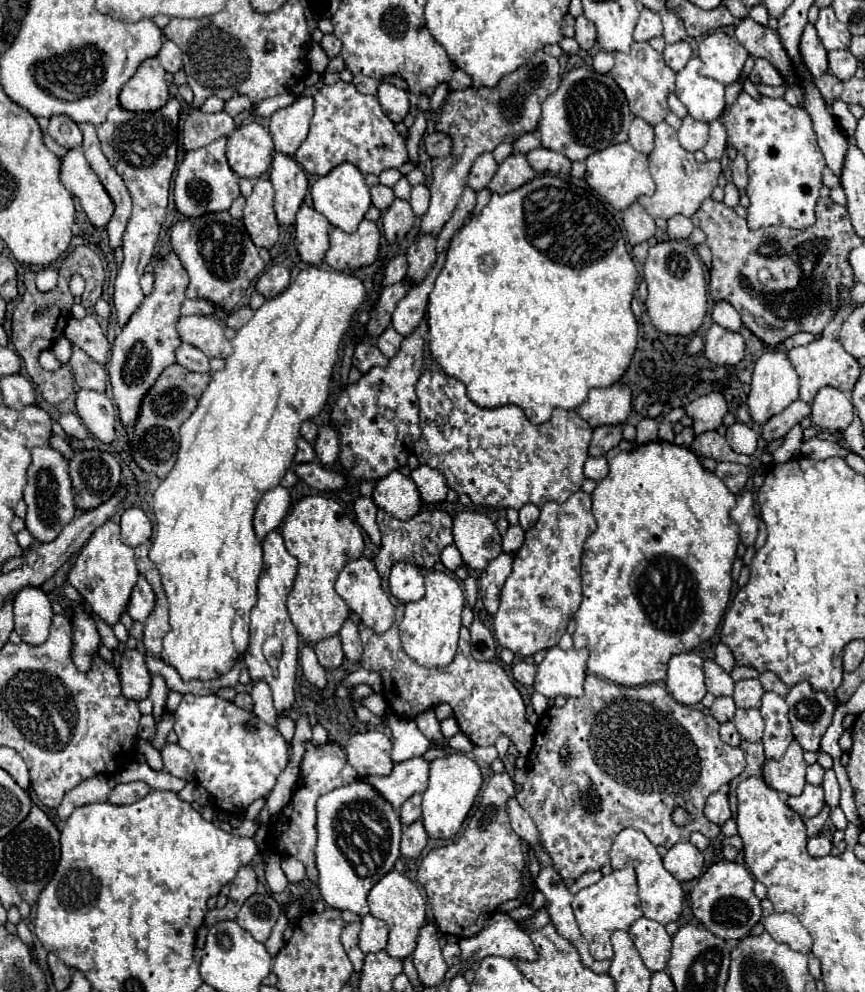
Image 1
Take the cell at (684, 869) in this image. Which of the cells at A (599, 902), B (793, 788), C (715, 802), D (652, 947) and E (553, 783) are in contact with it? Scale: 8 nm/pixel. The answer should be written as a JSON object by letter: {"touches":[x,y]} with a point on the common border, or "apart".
{"A":"apart","B":"apart","C":"apart","D":"apart","E":{"touches":[677,843]}}

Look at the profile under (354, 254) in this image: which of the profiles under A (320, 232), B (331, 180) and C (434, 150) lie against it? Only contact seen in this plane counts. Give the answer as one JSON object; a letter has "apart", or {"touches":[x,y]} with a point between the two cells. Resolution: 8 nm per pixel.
{"A":{"touches":[328,247]},"B":{"touches":[350,232]},"C":"apart"}

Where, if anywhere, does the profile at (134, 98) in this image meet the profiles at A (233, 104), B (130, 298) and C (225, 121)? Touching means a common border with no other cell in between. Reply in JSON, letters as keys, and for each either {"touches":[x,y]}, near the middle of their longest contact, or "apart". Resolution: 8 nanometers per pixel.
{"A":"apart","B":{"touches":[144,111]},"C":"apart"}

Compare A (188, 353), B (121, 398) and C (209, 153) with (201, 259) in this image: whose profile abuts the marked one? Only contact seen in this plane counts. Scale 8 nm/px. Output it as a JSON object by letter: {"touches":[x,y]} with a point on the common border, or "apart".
{"A":"apart","B":{"touches":[185,271]},"C":{"touches":[204,213]}}

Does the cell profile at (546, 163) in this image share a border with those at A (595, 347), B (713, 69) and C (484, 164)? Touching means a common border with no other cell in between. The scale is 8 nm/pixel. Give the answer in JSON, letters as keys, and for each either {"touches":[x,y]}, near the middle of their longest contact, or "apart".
{"A":{"touches":[551,173]},"B":"apart","C":"apart"}

